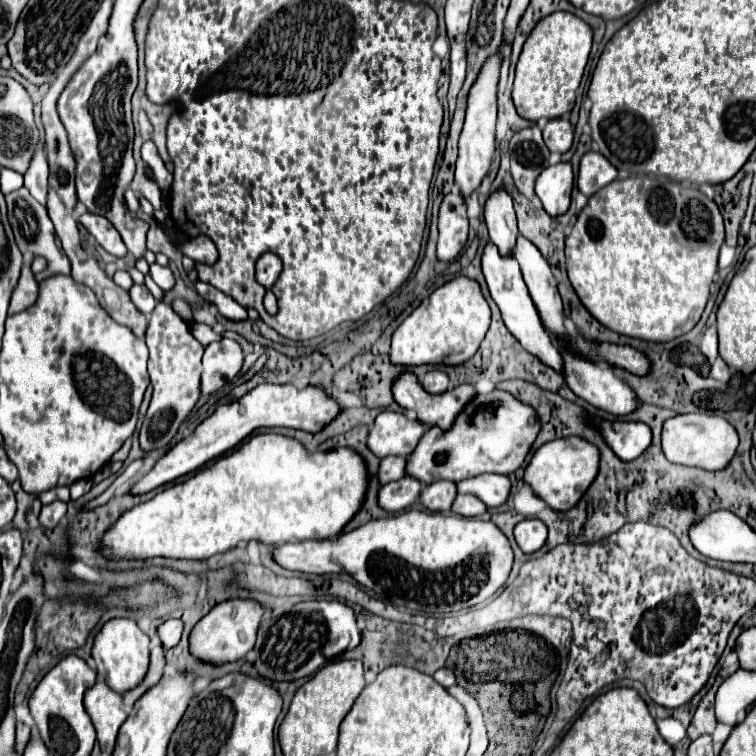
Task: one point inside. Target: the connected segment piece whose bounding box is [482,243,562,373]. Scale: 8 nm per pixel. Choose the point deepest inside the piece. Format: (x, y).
(503, 276)

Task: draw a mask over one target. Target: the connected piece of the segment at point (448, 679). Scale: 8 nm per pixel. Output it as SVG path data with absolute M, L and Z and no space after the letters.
M442 667L442 669L438 669L436 673L434 673L434 679L442 685L442 687L452 687L454 683L456 683L456 679L454 679L454 673L450 671L450 669L446 669L446 667Z

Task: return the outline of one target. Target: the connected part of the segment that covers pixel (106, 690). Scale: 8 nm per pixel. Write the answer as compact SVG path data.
M96 681L84 693L84 709L94 723L102 753L112 753L118 729L128 717L122 709L122 697L116 695L104 681Z

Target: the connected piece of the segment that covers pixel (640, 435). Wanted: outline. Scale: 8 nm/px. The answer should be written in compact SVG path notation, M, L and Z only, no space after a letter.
M592 415L594 425L600 429L606 445L620 457L622 461L634 461L644 453L644 449L652 441L650 427L638 421L606 421Z

